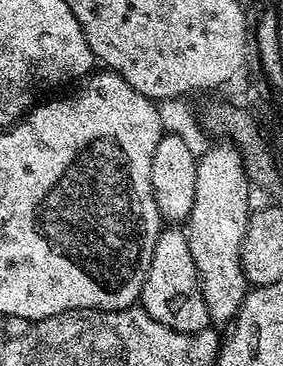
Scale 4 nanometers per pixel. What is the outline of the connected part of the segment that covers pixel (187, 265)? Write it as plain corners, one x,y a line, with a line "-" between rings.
165,226
156,239
138,303
146,313
150,313
150,317
154,317
154,321
178,333
198,333
203,327
209,326
198,269
194,265
194,256
190,253
187,234
179,226

